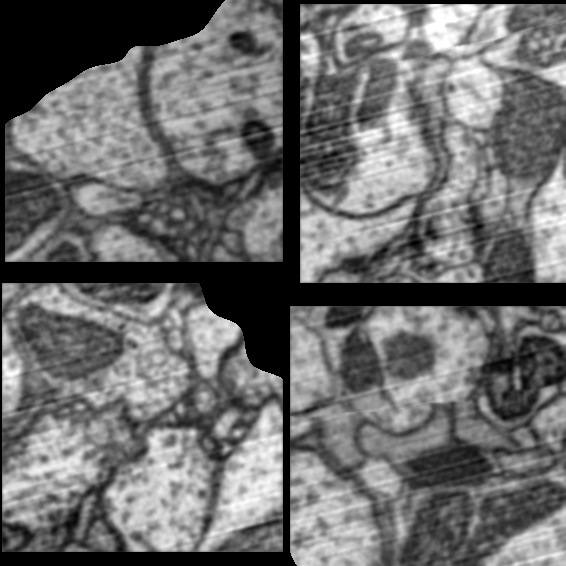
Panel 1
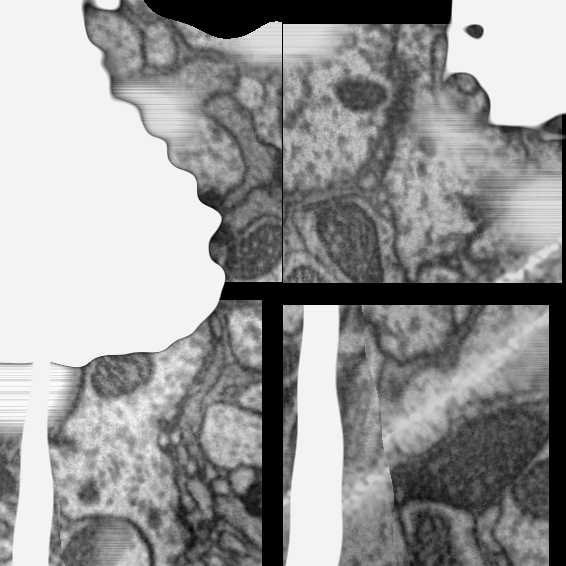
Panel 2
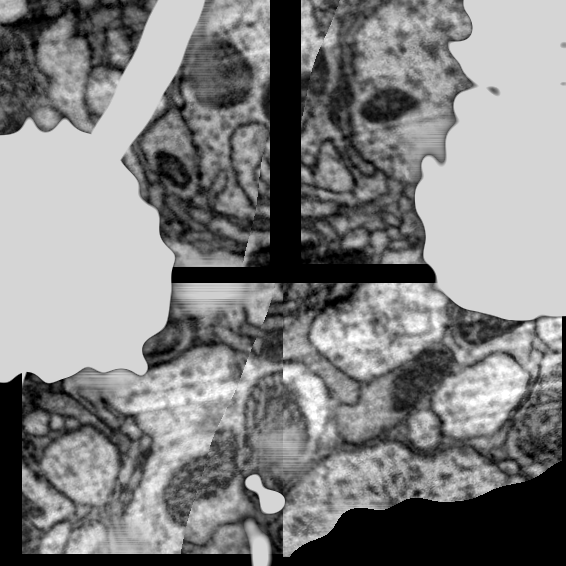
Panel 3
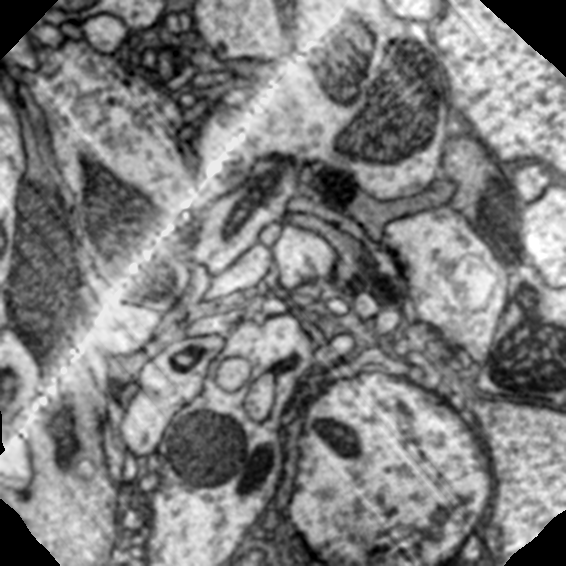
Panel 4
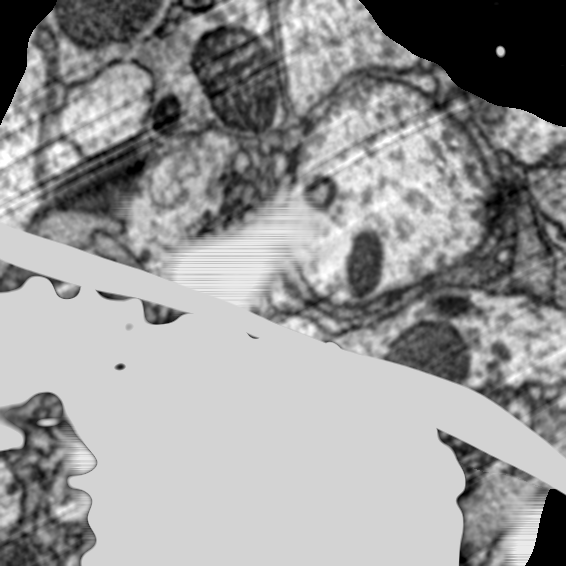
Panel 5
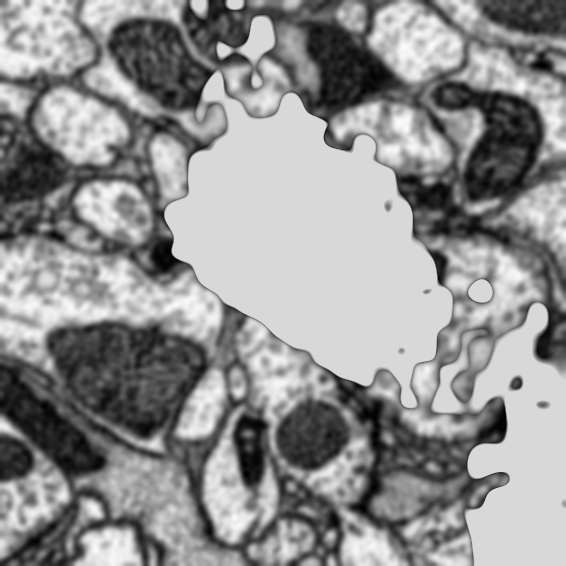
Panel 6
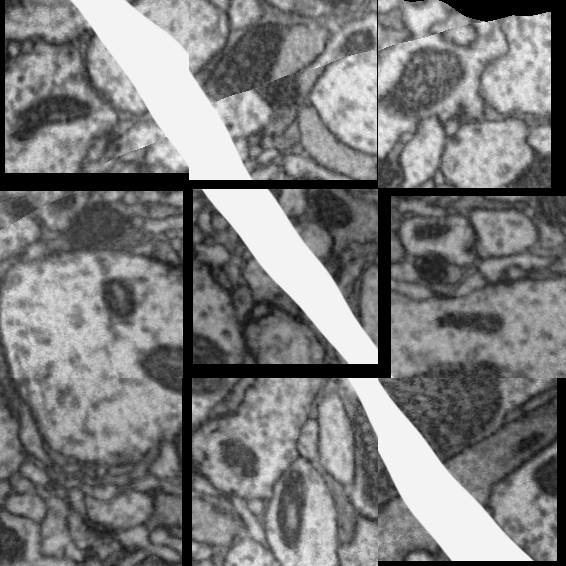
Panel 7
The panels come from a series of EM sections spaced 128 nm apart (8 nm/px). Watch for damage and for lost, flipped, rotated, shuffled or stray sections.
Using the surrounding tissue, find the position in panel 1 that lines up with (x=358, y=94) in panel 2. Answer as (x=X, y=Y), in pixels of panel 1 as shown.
(x=262, y=149)

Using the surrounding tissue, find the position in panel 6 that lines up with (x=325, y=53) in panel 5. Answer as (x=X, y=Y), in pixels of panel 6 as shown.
(x=553, y=217)

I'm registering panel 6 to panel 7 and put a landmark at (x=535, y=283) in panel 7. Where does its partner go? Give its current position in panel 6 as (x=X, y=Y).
(x=64, y=249)

